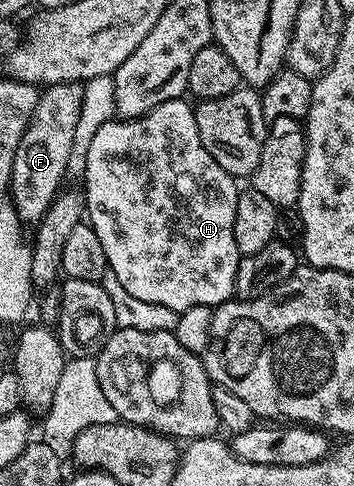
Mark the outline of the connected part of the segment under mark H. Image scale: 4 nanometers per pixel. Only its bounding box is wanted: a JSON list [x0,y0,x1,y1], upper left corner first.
[83,99,239,314]

